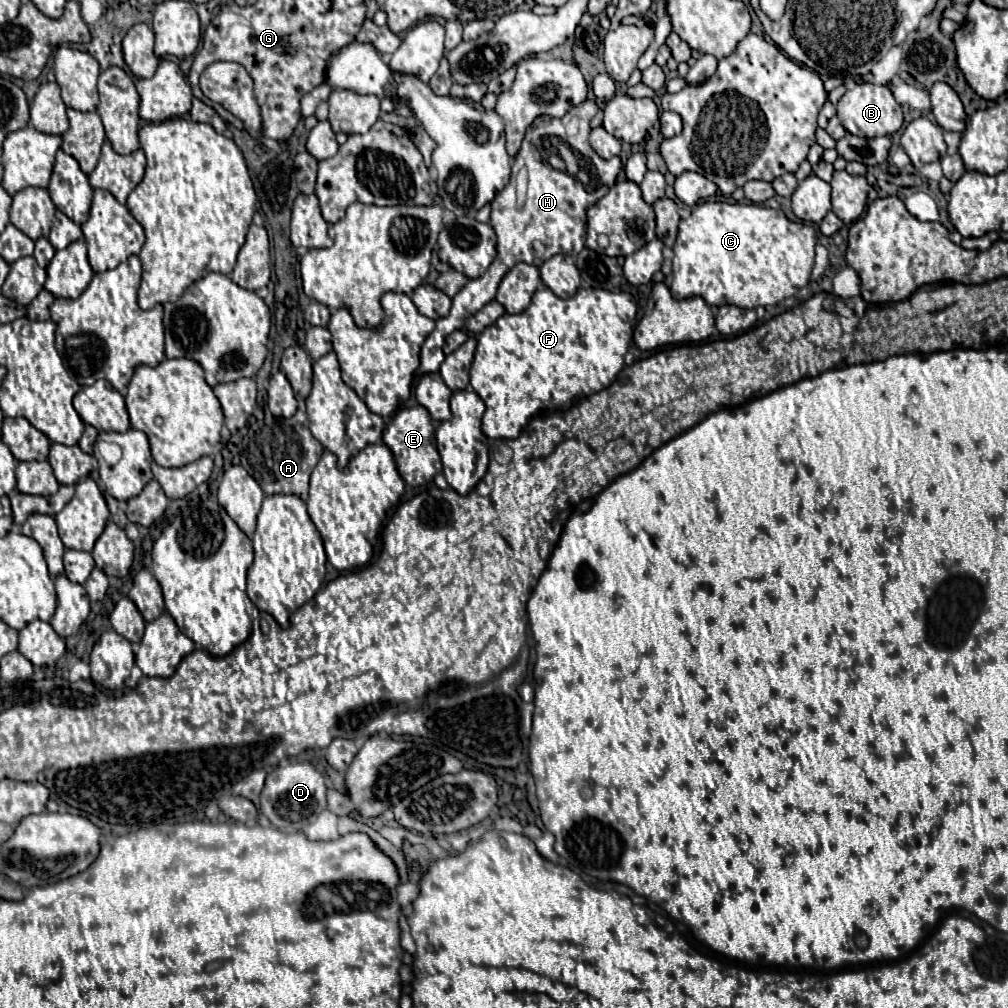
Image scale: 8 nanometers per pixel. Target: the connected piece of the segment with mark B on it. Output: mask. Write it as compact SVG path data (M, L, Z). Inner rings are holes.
M857 84L853 90L847 90L837 102L837 118L843 122L849 134L865 138L889 136L903 126L903 110L895 102L891 90L887 86L875 86L875 84Z

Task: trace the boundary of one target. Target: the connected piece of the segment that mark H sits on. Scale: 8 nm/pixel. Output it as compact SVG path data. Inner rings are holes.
M585 100L579 106L571 108L563 118L553 118L553 116L539 116L525 132L525 138L521 142L521 148L517 152L517 156L513 158L513 174L511 174L511 182L497 192L497 196L491 200L491 228L497 234L497 256L493 260L493 264L487 268L487 272L479 278L467 280L465 288L461 288L461 292L453 298L453 306L451 312L445 318L435 320L435 330L443 334L443 338L447 334L451 334L453 330L463 330L463 322L479 311L487 302L491 302L495 298L497 292L497 284L499 280L505 276L505 272L517 264L517 262L527 262L533 266L541 266L545 262L545 256L551 258L555 254L569 254L569 256L577 256L577 252L581 252L581 248L585 248L585 238L587 238L587 208L593 206L599 198L603 198L609 188L615 184L617 174L621 172L621 158L613 156L611 160L601 160L601 158L589 158L591 164L591 176L589 176L589 186L579 182L575 176L555 170L551 168L547 162L543 162L541 154L539 154L539 142L543 140L543 136L557 136L567 140L567 124L571 120L577 122L577 136L587 136L589 134L589 122L595 116L595 112L599 110L599 106L595 104L595 100ZM521 168L527 168L527 176L529 176L529 186L527 186L527 198L525 198L525 206L519 210L517 208L517 196L515 196L515 178L517 172ZM535 242L545 246L545 252L539 256L535 252Z

